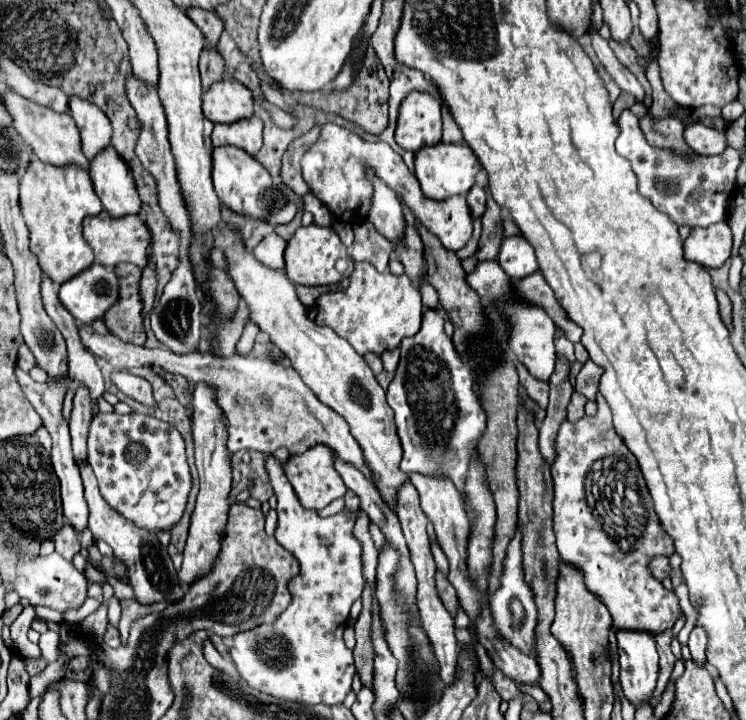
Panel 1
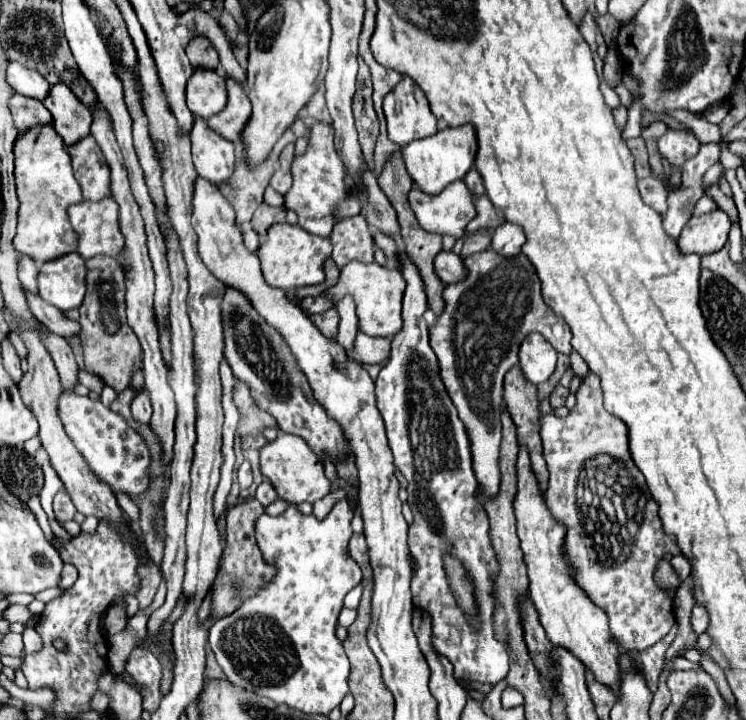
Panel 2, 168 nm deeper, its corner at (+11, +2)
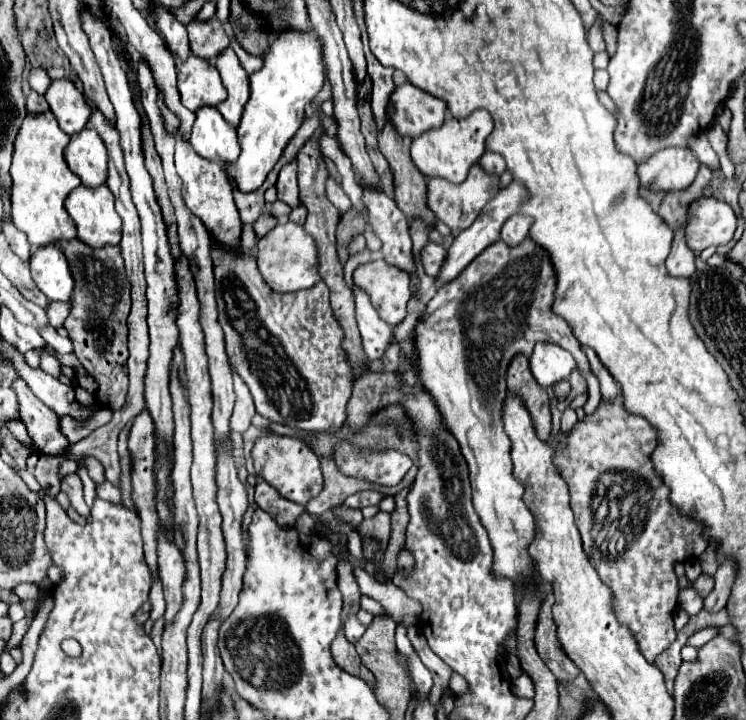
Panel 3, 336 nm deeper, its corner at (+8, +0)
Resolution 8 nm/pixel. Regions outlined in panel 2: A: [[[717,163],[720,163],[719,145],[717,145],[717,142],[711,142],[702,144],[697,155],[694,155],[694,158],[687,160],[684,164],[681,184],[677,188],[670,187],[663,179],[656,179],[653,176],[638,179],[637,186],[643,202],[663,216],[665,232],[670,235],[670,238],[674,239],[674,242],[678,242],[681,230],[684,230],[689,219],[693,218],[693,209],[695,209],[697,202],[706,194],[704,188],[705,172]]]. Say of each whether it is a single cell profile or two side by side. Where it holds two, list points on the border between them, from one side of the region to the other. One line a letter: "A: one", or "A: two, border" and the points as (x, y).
A: two, border (667, 185), (665, 187), (667, 207), (663, 216)

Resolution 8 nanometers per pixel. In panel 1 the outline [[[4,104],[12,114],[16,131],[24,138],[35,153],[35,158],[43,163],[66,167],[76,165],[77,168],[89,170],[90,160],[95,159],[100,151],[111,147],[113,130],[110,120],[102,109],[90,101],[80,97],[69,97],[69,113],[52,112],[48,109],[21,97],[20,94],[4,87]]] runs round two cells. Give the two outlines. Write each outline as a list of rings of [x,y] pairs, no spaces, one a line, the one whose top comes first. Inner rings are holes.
[[[7,87],[3,89],[3,96],[4,104],[12,114],[16,131],[24,138],[24,142],[30,145],[37,160],[56,167],[76,165],[77,168],[89,170],[90,160],[84,155],[80,131],[69,113],[52,112],[52,109],[25,99]]]
[[[69,97],[70,116],[80,131],[85,157],[95,159],[100,151],[111,147],[113,130],[102,109],[80,97]]]

